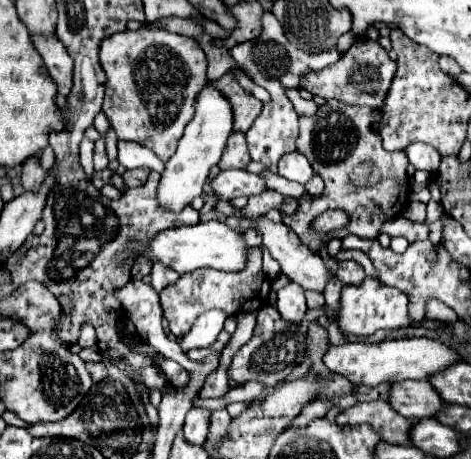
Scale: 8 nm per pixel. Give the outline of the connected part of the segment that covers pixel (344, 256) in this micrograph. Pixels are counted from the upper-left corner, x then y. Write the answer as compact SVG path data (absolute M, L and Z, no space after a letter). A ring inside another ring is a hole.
M341 250L336 256L333 257L337 262L346 261L346 260L354 260L360 265L363 266L365 273L367 276L377 278L378 273L375 271L373 264L369 257L359 250Z

